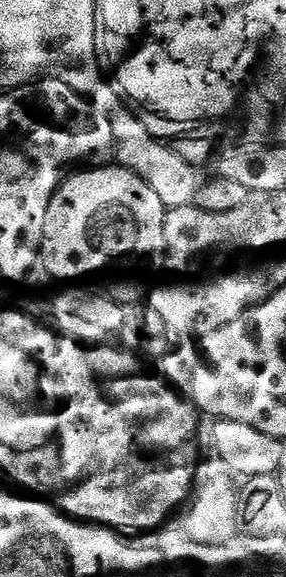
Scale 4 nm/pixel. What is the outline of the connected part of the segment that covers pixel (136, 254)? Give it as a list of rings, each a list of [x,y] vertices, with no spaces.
[[[109,163],[104,167],[89,167],[84,171],[74,172],[72,175],[66,176],[65,180],[61,182],[61,186],[55,191],[55,195],[51,199],[51,207],[47,207],[47,223],[43,223],[43,239],[41,240],[39,250],[39,257],[43,262],[43,268],[52,277],[56,277],[58,282],[85,283],[81,281],[98,281],[99,284],[106,285],[109,288],[106,289],[108,296],[116,299],[118,302],[137,301],[145,293],[145,284],[148,283],[149,276],[157,272],[160,274],[165,263],[166,212],[167,206],[163,203],[163,199],[159,199],[159,195],[155,195],[155,190],[147,187],[147,183],[143,183],[143,179],[139,179],[139,175],[135,175],[120,164]]]

